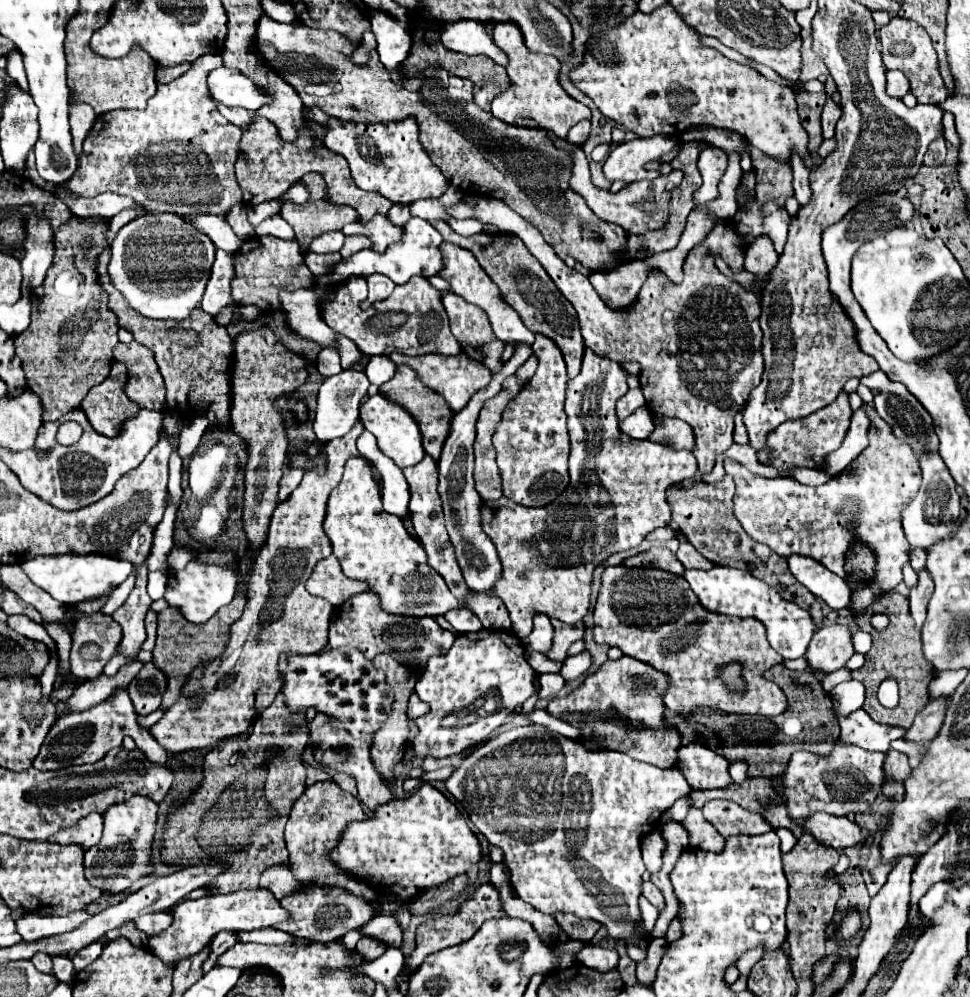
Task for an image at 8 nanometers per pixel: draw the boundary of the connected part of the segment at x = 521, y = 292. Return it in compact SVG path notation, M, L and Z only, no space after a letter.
M433 221L431 225L443 235L445 241L465 247L477 257L479 265L499 285L501 297L519 313L523 323L533 333L547 335L559 345L559 349L565 357L565 363L567 363L569 379L577 377L581 363L583 363L585 345L583 345L583 337L579 333L579 323L575 321L575 309L559 293L559 289L555 289L555 283L551 281L551 277L547 277L547 271L539 265L539 261L535 261L535 257L531 257L531 253L523 245L523 241L519 241L519 237L507 235L507 233L475 233L475 235L463 237L459 233L455 233L445 221Z

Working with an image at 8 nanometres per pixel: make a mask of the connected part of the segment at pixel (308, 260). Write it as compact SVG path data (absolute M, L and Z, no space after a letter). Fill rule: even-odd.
M305 253L305 265L311 269L315 279L321 279L331 273L331 265L337 265L341 261L339 253L331 255L317 255L317 253Z

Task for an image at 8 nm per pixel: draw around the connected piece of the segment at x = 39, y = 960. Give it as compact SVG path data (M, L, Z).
M35 953L31 961L33 961L33 965L35 965L39 971L43 971L43 973L51 973L51 971L53 971L53 967L51 967L51 957L49 957L47 953Z

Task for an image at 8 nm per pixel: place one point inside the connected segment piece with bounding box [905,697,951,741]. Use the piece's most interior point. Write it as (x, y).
(928, 722)

